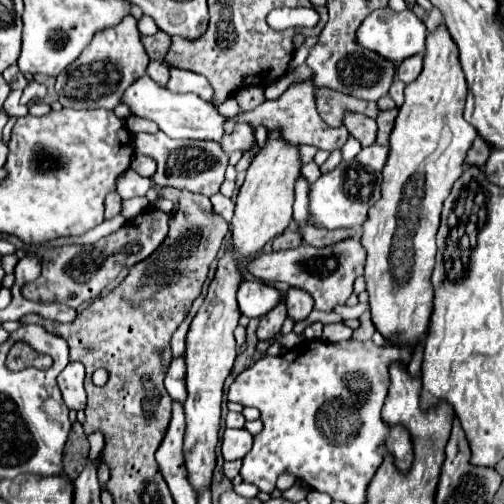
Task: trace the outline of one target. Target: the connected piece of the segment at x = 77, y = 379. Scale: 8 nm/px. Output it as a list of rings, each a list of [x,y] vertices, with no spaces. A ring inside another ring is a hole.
[[[69,362],[67,368],[57,376],[57,384],[61,388],[63,400],[67,404],[69,410],[83,410],[85,408],[85,388],[83,388],[83,378],[85,378],[85,370],[81,362]]]

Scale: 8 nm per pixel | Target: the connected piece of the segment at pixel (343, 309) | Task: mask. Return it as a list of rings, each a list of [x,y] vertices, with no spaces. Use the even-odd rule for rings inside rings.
[[[358,303],[354,307],[348,307],[347,305],[337,306],[333,310],[335,313],[338,313],[343,320],[359,318],[365,310],[369,309],[368,303]]]

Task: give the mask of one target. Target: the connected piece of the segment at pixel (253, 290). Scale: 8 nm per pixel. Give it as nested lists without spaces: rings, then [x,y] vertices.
[[[245,280],[237,292],[239,308],[249,318],[265,316],[281,300],[283,300],[283,294],[275,286],[269,286],[259,280]]]

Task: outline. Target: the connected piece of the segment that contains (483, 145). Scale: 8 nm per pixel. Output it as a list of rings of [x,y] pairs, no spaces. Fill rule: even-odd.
[[[479,136],[479,138],[473,142],[473,146],[471,146],[469,154],[467,154],[465,166],[467,166],[467,164],[479,164],[479,168],[483,168],[485,162],[487,162],[487,158],[489,158],[489,154],[491,154],[491,144],[487,144],[487,142]]]

